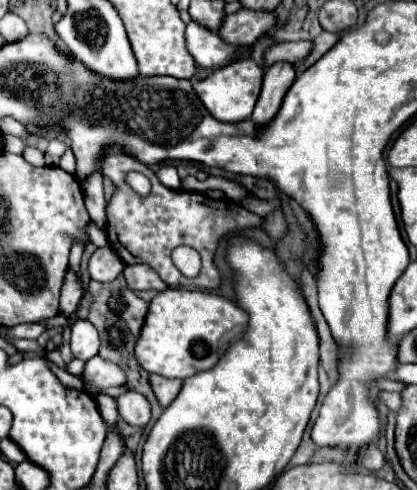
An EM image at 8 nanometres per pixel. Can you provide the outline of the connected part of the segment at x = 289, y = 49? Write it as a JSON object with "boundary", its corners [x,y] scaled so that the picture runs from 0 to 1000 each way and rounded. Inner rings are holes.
{"boundary":[[[734,82],[734,86],[667,86],[667,90],[652,90],[652,94],[638,98],[633,127],[638,127],[638,139],[662,131],[662,127],[705,131],[705,127],[734,118],[743,102],[748,102],[743,82]]]}

